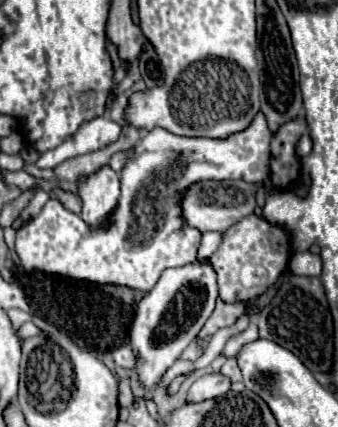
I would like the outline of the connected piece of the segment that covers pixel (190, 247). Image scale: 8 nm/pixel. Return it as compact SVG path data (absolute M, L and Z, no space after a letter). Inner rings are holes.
M262 112L254 116L248 128L242 132L234 132L228 138L190 138L178 136L164 128L154 128L144 132L140 142L126 152L126 164L120 170L120 200L116 208L108 214L106 226L90 226L78 214L66 210L60 200L50 198L42 212L28 220L16 232L16 254L22 266L30 270L42 270L50 274L70 276L74 280L88 282L108 282L120 284L128 288L136 288L142 292L152 290L160 280L160 274L166 268L186 266L196 260L196 252L202 240L202 232L186 226L182 218L182 198L186 190L204 180L246 180L246 182L262 182L268 174L270 164L270 130Z

